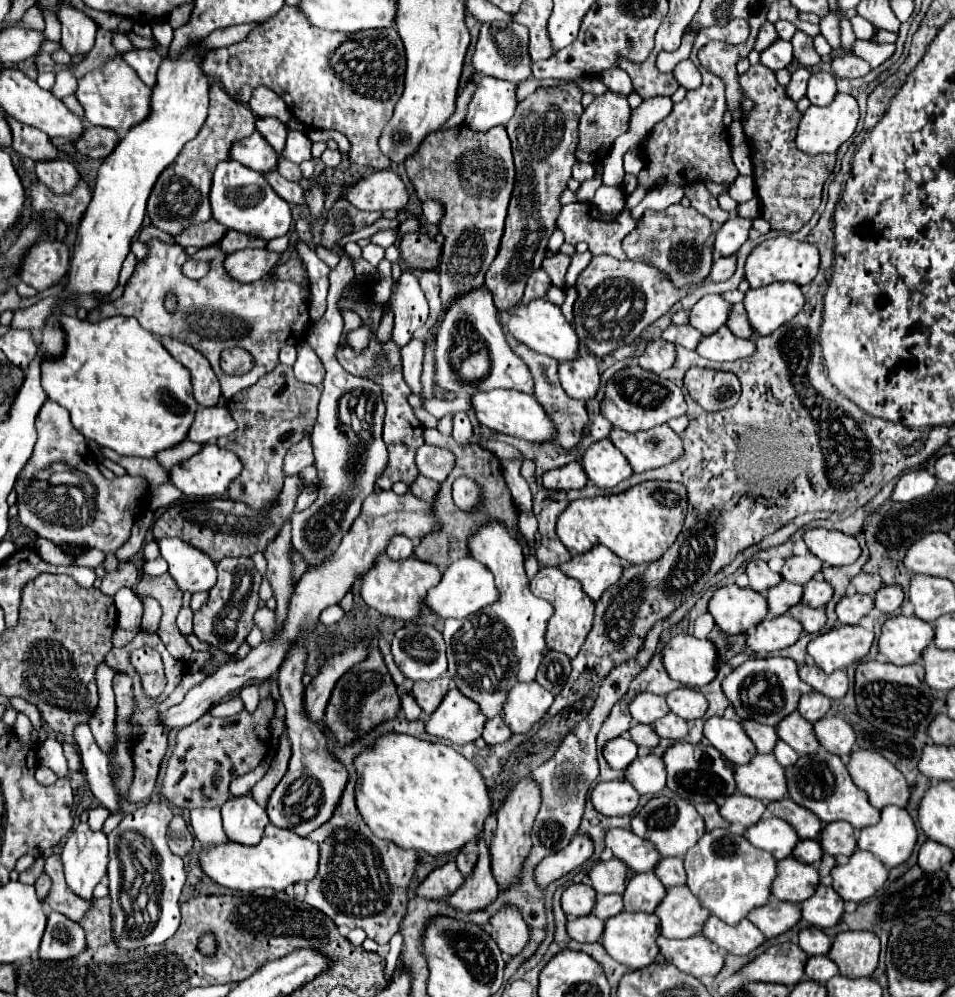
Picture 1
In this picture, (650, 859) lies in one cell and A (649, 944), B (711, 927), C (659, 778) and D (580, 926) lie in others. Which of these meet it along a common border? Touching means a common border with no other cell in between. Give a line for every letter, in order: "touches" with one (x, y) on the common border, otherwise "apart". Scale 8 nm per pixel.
A: apart
B: apart
C: apart
D: apart

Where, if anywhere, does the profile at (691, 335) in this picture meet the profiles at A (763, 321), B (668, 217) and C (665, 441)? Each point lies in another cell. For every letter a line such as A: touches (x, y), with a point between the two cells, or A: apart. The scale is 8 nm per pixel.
A: apart
B: apart
C: apart

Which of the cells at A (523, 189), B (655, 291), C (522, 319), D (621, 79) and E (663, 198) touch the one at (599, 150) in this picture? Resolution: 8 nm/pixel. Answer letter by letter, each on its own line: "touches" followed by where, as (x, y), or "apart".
A: touches (578, 135)
B: apart
C: apart
D: touches (618, 92)
E: apart

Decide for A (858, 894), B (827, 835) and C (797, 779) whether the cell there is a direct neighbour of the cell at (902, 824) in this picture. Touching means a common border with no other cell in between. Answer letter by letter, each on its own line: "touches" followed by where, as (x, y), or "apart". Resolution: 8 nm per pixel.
A: touches (874, 856)
B: touches (857, 839)
C: touches (873, 824)

